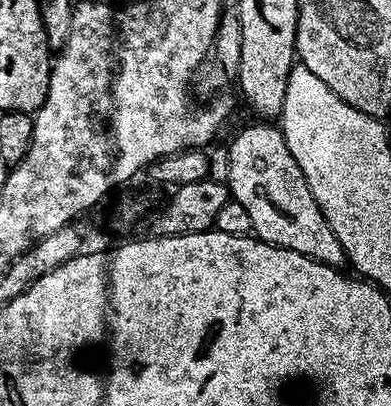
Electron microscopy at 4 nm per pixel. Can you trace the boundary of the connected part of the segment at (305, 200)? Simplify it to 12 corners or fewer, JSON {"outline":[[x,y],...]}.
{"outline":[[249,125],[228,189],[268,245],[346,264],[285,134]]}

